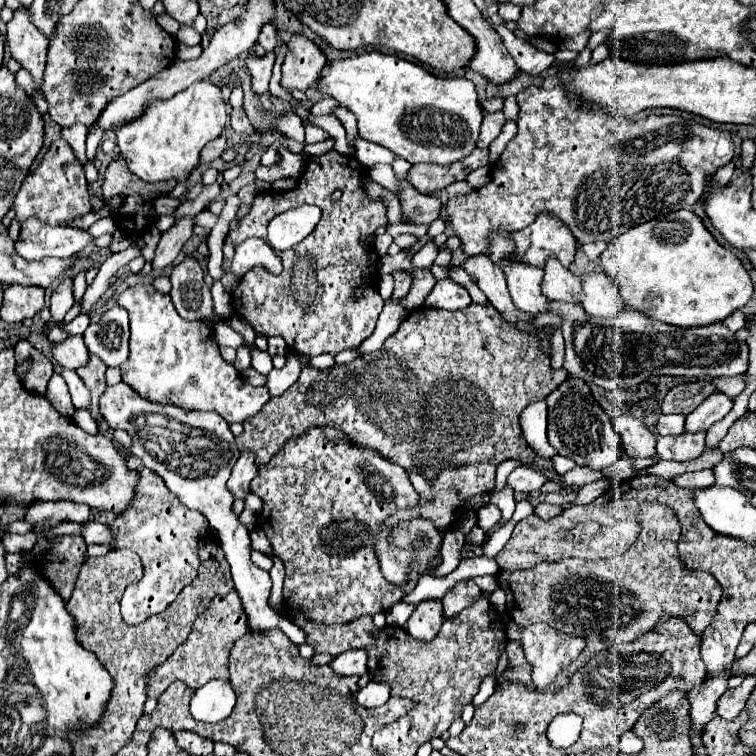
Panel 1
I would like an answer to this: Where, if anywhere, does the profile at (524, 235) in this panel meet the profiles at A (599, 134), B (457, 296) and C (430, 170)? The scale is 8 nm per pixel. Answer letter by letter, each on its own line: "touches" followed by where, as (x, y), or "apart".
A: touches (553, 215)
B: apart
C: apart

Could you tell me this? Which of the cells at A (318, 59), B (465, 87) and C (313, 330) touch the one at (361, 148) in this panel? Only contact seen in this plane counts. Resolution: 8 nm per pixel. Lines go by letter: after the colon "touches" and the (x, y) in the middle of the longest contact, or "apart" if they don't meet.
A: apart
B: touches (379, 145)
C: touches (361, 162)

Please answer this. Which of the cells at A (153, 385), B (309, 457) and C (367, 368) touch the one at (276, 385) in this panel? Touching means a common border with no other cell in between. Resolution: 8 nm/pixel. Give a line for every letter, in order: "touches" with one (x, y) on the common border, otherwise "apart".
A: touches (268, 390)
B: apart
C: touches (291, 384)

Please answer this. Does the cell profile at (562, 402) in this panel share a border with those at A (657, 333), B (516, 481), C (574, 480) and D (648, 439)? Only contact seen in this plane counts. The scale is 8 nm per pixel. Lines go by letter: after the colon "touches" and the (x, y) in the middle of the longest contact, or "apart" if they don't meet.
A: touches (579, 379)
B: apart
C: touches (589, 467)
D: touches (618, 436)

